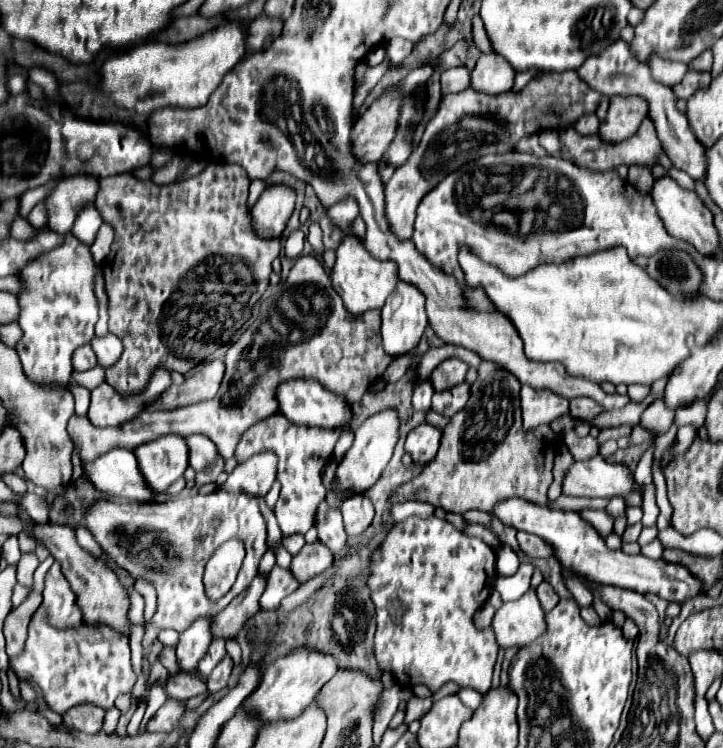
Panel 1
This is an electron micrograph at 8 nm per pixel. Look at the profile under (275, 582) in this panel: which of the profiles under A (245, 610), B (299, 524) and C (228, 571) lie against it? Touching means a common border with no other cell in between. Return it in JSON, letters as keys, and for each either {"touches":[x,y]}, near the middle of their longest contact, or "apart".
{"A":{"touches":[263,590]},"B":"apart","C":"apart"}

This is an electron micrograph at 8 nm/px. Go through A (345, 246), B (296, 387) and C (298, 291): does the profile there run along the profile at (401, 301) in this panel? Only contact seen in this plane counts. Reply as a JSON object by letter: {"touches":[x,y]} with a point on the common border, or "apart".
{"A":{"touches":[389,294]},"B":"apart","C":{"touches":[381,337]}}

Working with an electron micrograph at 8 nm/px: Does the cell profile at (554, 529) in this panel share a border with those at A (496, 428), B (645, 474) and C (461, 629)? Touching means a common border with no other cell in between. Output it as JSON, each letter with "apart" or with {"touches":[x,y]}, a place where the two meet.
{"A":{"touches":[536,504]},"B":"apart","C":"apart"}

